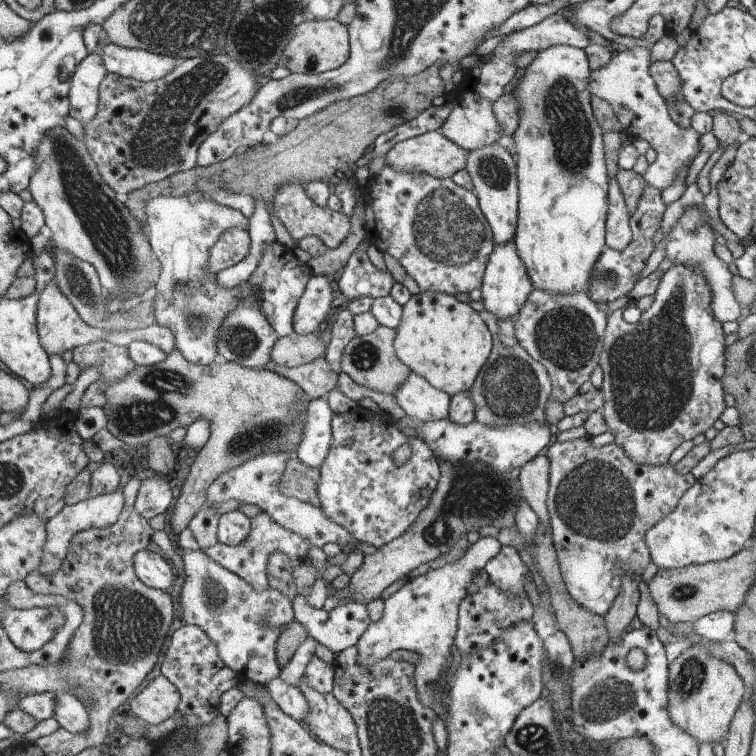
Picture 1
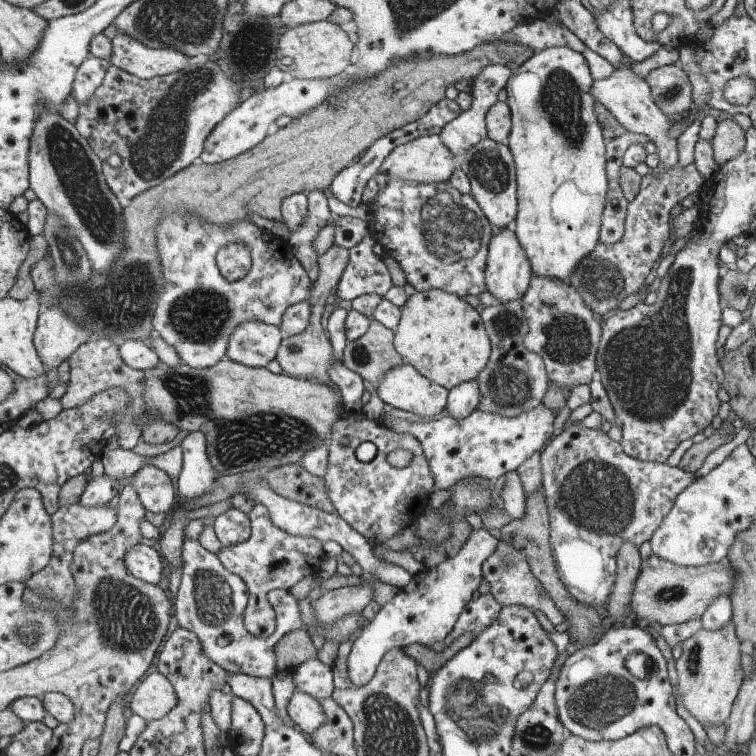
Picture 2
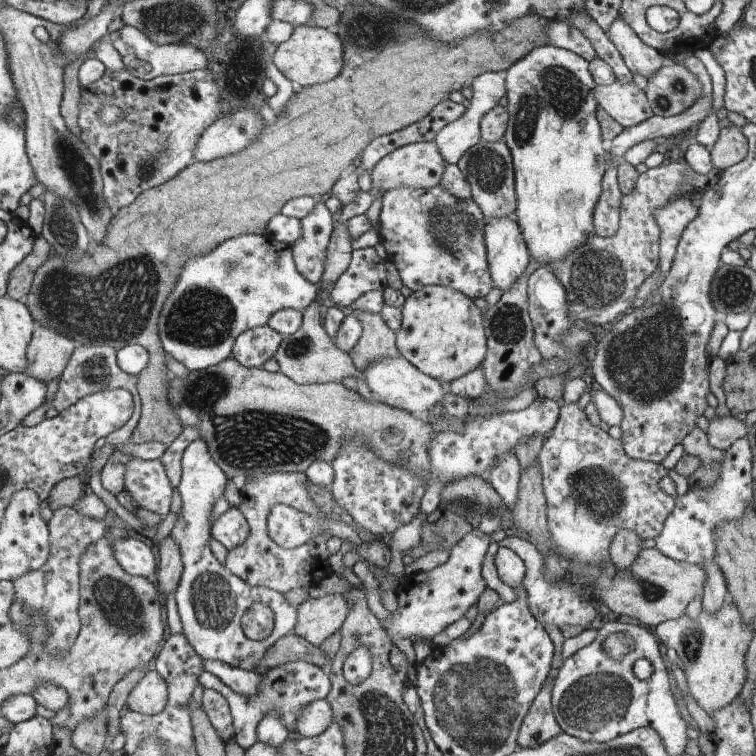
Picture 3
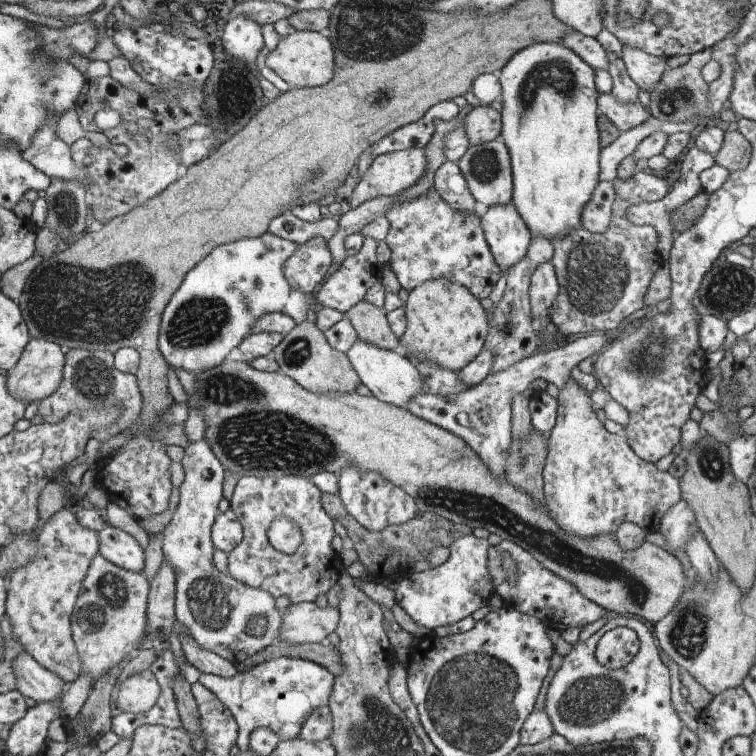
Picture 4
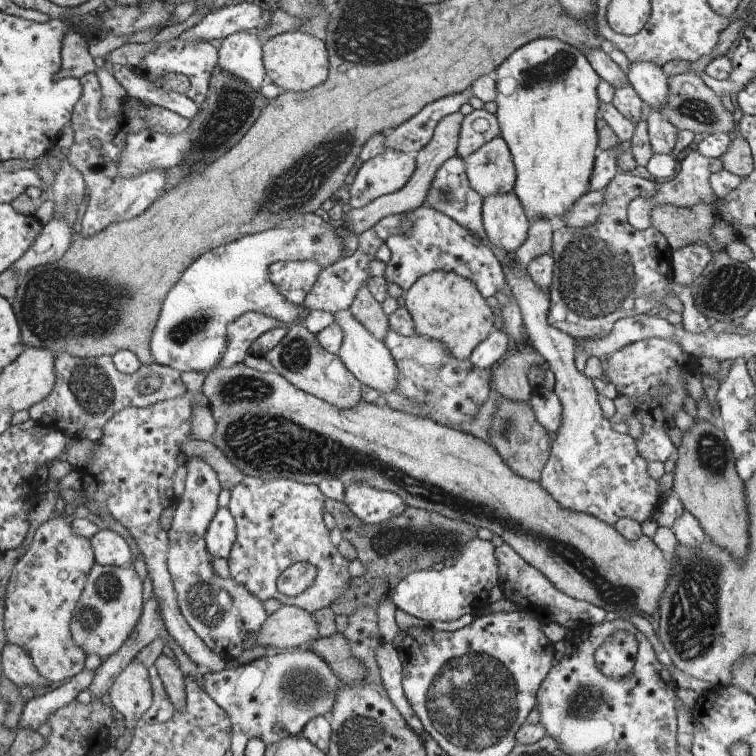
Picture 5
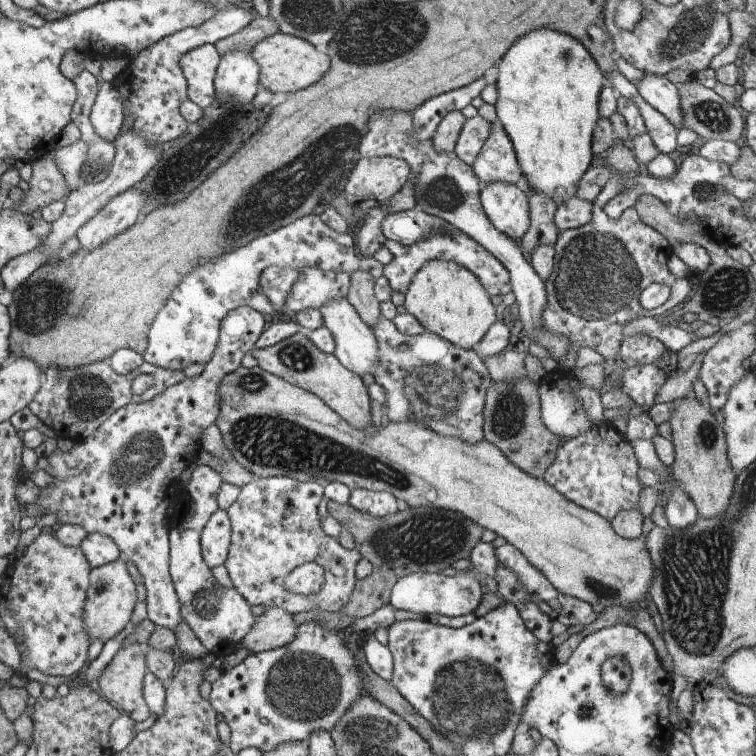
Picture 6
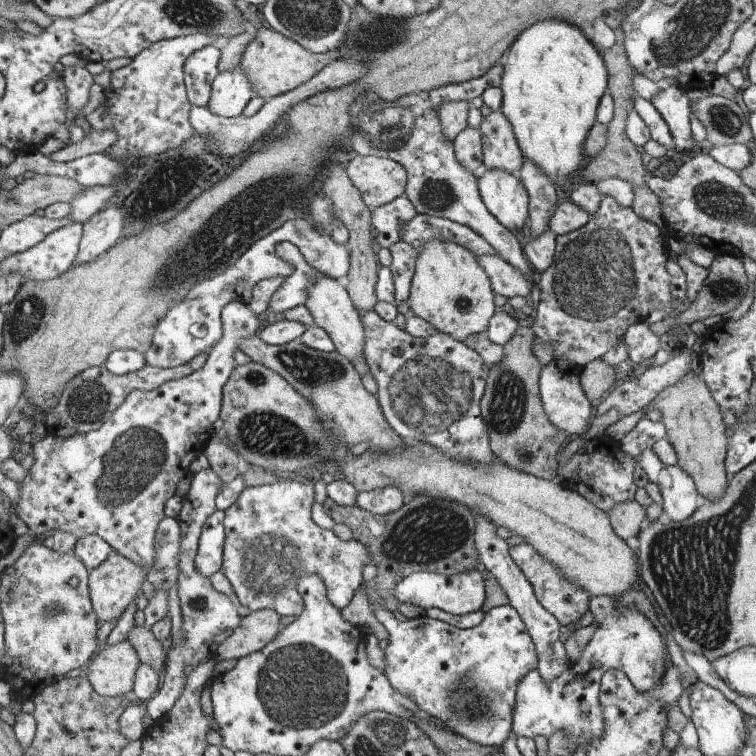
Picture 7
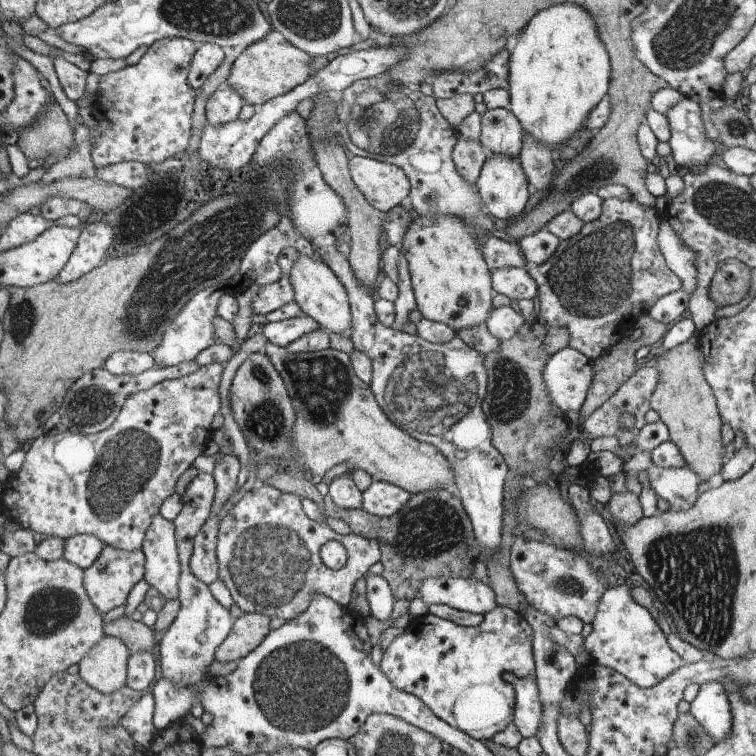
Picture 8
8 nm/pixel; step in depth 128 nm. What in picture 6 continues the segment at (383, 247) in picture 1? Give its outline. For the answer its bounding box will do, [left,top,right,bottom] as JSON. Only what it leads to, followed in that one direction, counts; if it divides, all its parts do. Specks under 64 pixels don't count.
[383,225,512,296]

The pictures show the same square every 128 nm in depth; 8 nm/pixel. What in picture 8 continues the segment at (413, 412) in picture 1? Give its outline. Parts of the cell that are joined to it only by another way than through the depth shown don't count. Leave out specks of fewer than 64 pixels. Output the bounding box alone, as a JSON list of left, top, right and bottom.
[290,254,351,336]

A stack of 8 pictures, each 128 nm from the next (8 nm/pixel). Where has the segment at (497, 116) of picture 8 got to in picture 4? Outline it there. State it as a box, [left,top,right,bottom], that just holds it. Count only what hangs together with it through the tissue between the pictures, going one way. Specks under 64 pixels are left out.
[457,138,514,208]

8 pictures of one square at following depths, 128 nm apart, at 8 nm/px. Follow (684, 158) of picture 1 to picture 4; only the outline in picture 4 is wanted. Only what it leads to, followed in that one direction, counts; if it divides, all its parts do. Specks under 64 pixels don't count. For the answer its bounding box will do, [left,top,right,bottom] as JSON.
[599,92,650,133]

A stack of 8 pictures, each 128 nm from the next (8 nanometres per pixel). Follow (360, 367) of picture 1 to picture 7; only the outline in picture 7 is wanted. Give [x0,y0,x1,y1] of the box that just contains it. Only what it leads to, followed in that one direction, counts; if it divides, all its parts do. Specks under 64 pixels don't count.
[322,164,380,313]

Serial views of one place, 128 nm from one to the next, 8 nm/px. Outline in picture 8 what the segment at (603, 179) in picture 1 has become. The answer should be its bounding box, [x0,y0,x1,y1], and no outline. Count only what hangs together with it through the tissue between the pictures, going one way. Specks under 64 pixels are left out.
[508,2,611,152]

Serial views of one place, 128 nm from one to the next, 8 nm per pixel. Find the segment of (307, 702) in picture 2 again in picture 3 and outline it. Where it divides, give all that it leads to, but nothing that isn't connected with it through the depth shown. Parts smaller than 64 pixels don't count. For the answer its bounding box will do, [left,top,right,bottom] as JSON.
[295,699,334,737]

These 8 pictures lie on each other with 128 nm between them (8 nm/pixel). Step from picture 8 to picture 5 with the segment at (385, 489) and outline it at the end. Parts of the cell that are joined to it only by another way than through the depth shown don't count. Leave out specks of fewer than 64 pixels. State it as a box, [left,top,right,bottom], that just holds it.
[344,482,406,525]

